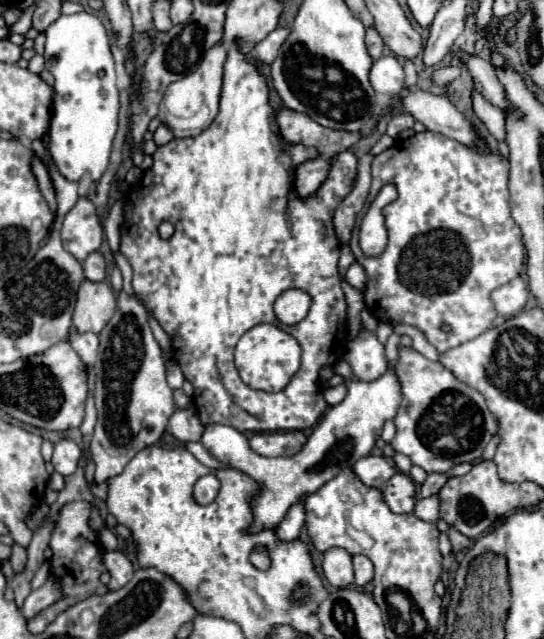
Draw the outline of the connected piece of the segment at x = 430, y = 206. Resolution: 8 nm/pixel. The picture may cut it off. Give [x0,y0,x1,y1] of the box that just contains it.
[350,130,524,352]

